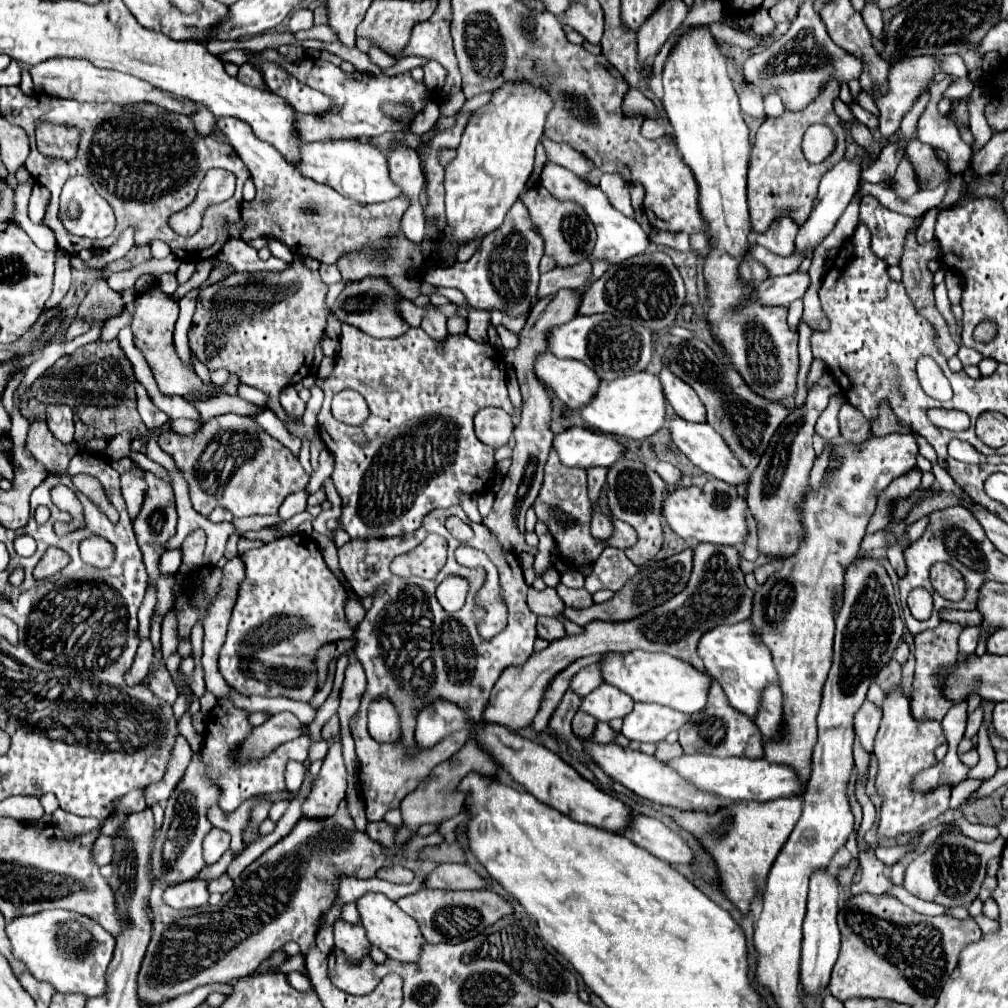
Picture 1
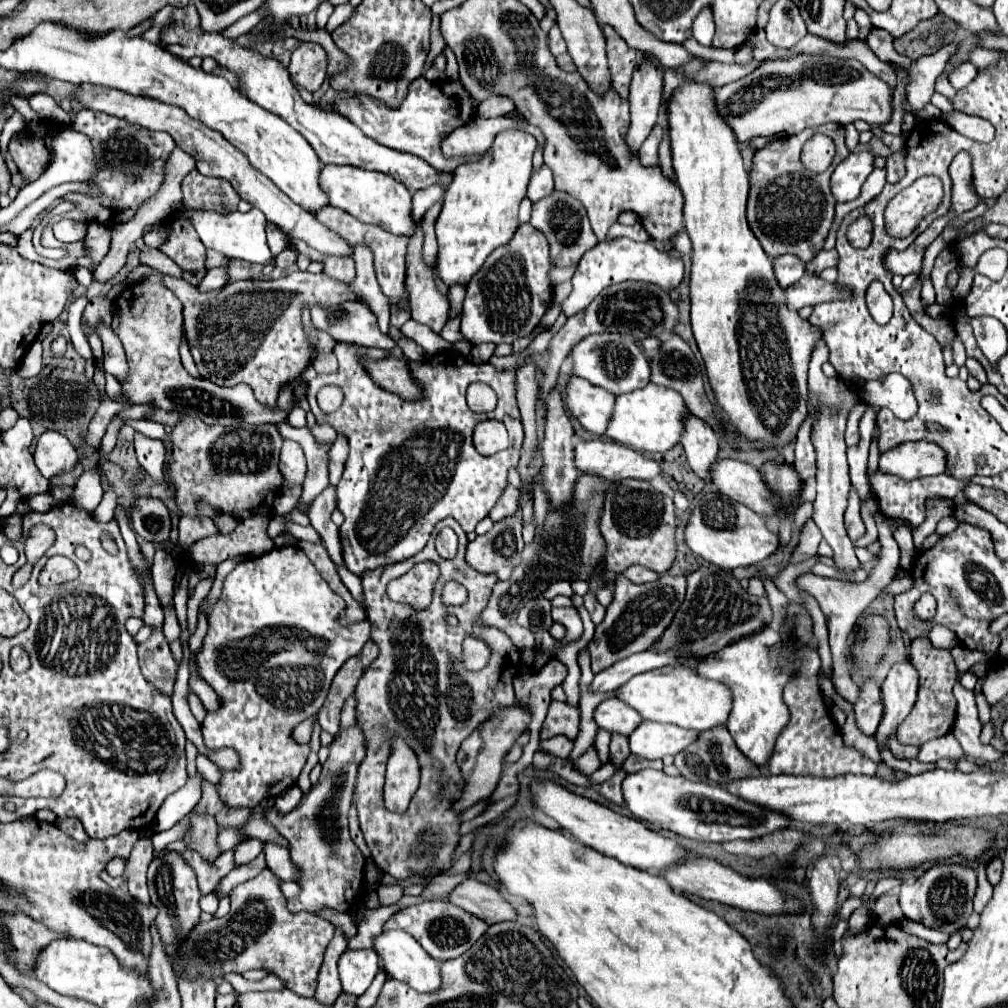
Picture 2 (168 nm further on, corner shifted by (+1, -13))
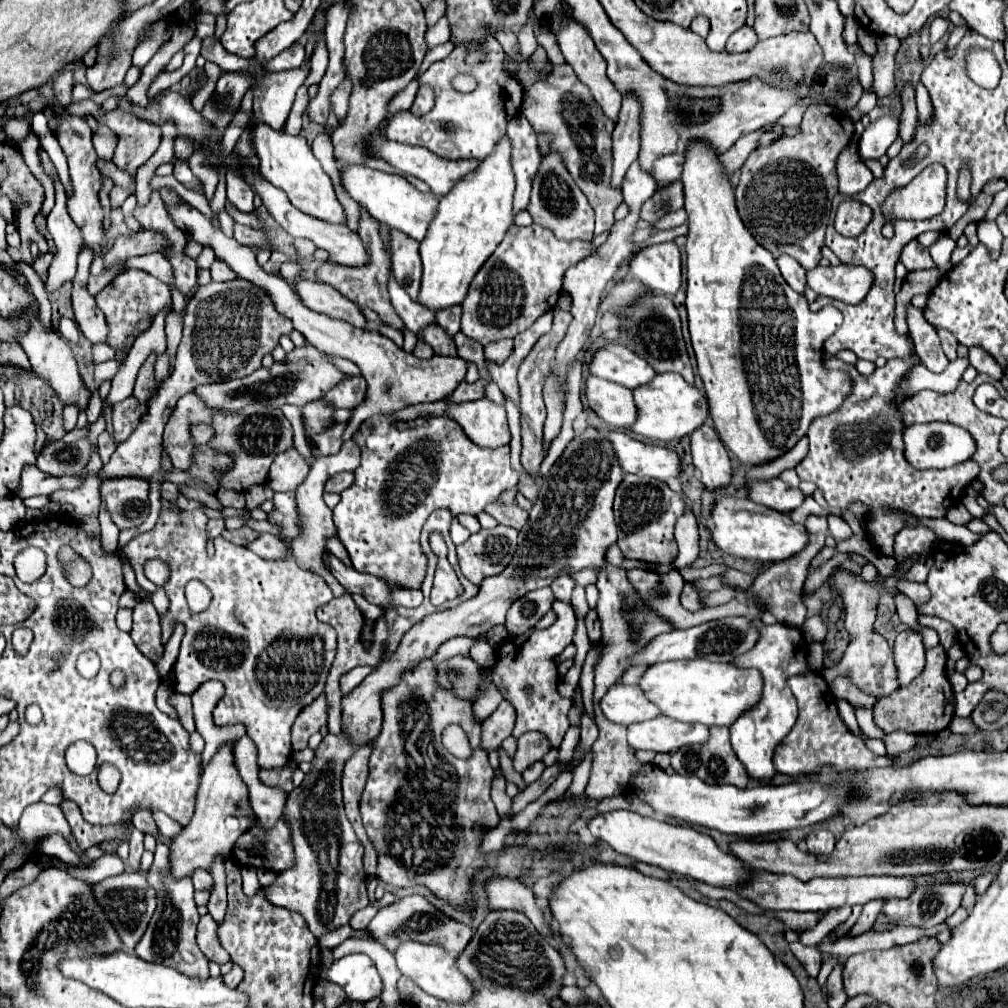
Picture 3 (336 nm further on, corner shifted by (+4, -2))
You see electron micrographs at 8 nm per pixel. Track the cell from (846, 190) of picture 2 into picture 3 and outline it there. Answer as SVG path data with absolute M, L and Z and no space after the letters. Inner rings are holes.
M884 114L878 120L870 122L860 138L858 154L862 160L880 158L886 154L890 144L898 138L900 130L900 114Z

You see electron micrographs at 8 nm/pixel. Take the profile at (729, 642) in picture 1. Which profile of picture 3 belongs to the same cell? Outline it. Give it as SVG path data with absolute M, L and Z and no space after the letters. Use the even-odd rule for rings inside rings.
M756 620L754 624L760 624L760 644L756 644L756 648L752 648L752 652L738 656L732 664L736 664L740 668L758 668L764 676L764 694L762 694L762 702L756 708L748 710L744 716L740 716L736 720L736 724L732 724L730 736L732 736L732 748L738 756L738 760L744 764L748 776L754 778L756 782L760 782L762 786L768 786L770 780L776 776L776 768L772 764L774 748L792 730L796 716L798 716L796 700L788 688L786 680L790 676L806 674L810 668L808 668L808 656L806 656L808 648L806 648L802 630L796 630L786 624L764 626L760 620Z

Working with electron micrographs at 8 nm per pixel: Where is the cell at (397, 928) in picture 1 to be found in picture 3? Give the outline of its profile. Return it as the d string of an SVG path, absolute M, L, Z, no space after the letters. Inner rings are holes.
M408 942L408 944L402 944L394 956L396 956L396 964L398 964L400 972L404 976L408 976L410 980L414 980L424 992L432 994L434 998L454 1002L454 1004L466 1004L474 996L474 988L472 988L470 980L458 970L456 958L440 946Z

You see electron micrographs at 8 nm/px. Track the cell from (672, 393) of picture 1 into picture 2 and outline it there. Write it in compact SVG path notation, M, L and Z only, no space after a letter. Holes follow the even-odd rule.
M689 413L683 419L681 445L685 449L691 469L701 479L705 479L707 471L711 469L711 463L715 463L715 459L717 459L717 451L719 451L717 433L705 421L701 421L699 417Z

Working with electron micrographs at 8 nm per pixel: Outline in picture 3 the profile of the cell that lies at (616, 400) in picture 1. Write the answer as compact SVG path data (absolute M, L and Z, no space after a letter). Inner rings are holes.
M676 372L656 374L652 384L644 384L634 390L634 400L638 406L638 420L634 422L632 432L650 440L668 442L690 436L708 418L708 404L704 394Z

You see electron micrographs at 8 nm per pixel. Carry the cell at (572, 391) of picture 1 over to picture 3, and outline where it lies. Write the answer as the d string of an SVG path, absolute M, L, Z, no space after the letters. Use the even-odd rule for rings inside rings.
M590 376L586 382L586 398L588 406L614 428L630 428L636 422L638 408L632 390L616 382Z

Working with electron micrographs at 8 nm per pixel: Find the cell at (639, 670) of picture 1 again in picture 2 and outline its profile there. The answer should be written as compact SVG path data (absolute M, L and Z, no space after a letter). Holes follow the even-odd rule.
M659 667L647 673L639 673L631 677L625 685L615 691L615 697L623 703L631 705L643 719L675 723L685 729L705 731L709 727L725 725L727 715L731 711L731 691L713 679L703 679L695 669L687 667Z

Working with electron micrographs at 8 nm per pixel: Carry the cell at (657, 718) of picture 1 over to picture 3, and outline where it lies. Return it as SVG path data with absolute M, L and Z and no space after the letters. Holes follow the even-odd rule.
M658 716L656 720L646 720L628 726L628 744L634 750L672 754L688 744L704 744L708 738L708 726L684 724L668 716Z

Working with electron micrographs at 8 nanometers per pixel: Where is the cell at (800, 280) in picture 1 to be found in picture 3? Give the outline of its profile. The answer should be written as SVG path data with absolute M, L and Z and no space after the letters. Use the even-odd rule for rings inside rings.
M816 266L812 272L806 274L808 286L820 294L844 304L858 304L864 300L868 290L872 288L874 274L864 266Z

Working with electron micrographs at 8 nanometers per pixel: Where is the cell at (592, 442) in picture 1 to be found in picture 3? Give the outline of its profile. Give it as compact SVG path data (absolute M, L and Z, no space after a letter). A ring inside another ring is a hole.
M610 432L608 438L616 448L616 456L624 472L650 476L664 482L678 478L682 472L680 456L670 448L640 442L624 432Z

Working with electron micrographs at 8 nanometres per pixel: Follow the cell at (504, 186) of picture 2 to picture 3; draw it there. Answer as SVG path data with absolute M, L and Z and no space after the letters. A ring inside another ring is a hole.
M502 140L496 144L492 156L482 160L480 168L472 172L468 180L460 180L460 184L452 188L452 194L448 192L448 196L440 198L438 214L430 224L426 238L420 242L424 272L418 304L438 312L464 302L476 272L492 256L512 224L514 188L516 182L510 164L510 140Z

